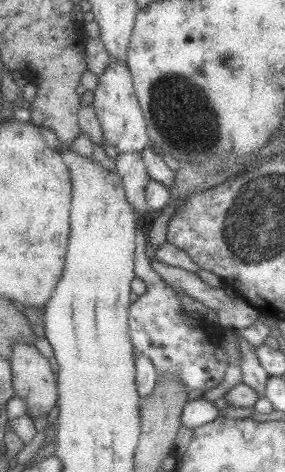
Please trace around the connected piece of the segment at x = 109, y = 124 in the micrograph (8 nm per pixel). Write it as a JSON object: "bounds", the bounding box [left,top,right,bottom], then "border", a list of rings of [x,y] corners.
{"bounds":[92,59,149,153],"border":[[[109,59],[103,73],[99,75],[97,87],[93,91],[92,106],[96,118],[99,120],[102,136],[105,142],[112,146],[116,153],[141,152],[149,145],[149,136],[146,132],[146,123],[143,112],[138,104],[132,77],[128,65],[117,60]]]}

